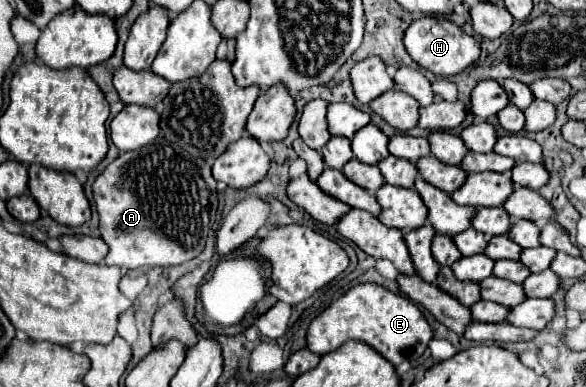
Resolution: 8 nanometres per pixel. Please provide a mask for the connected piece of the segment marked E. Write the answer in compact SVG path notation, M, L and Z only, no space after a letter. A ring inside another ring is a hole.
M367 282L345 292L311 322L307 330L307 348L323 356L337 350L347 340L363 340L395 364L397 360L417 360L427 350L431 338L433 330L413 300Z

